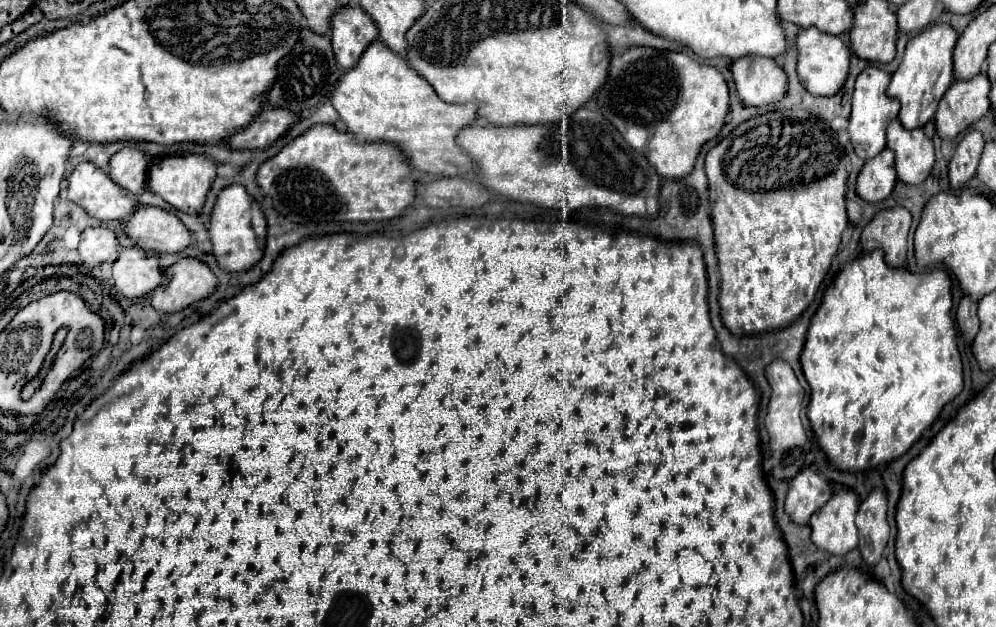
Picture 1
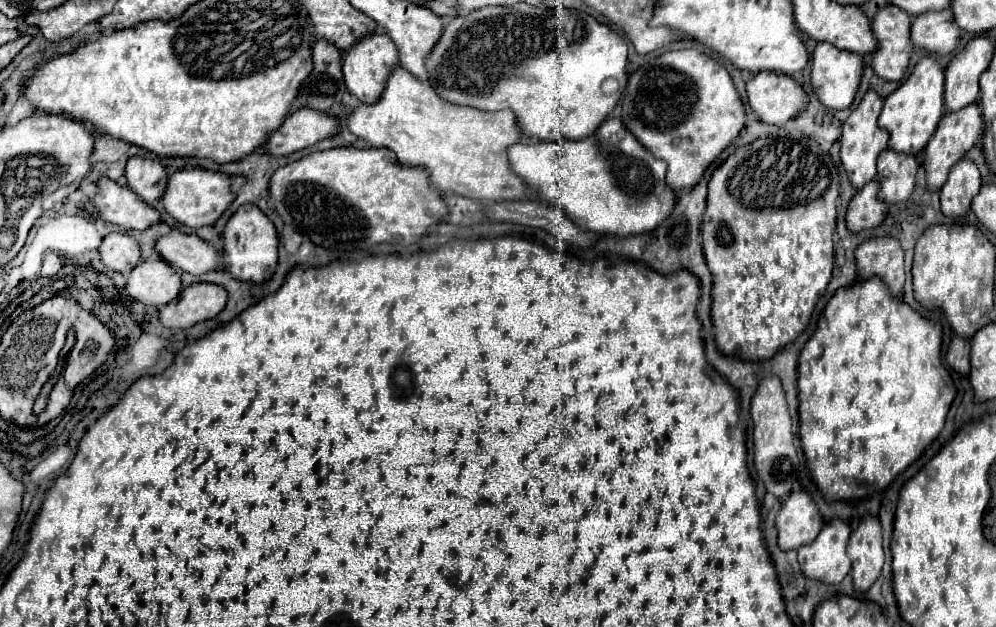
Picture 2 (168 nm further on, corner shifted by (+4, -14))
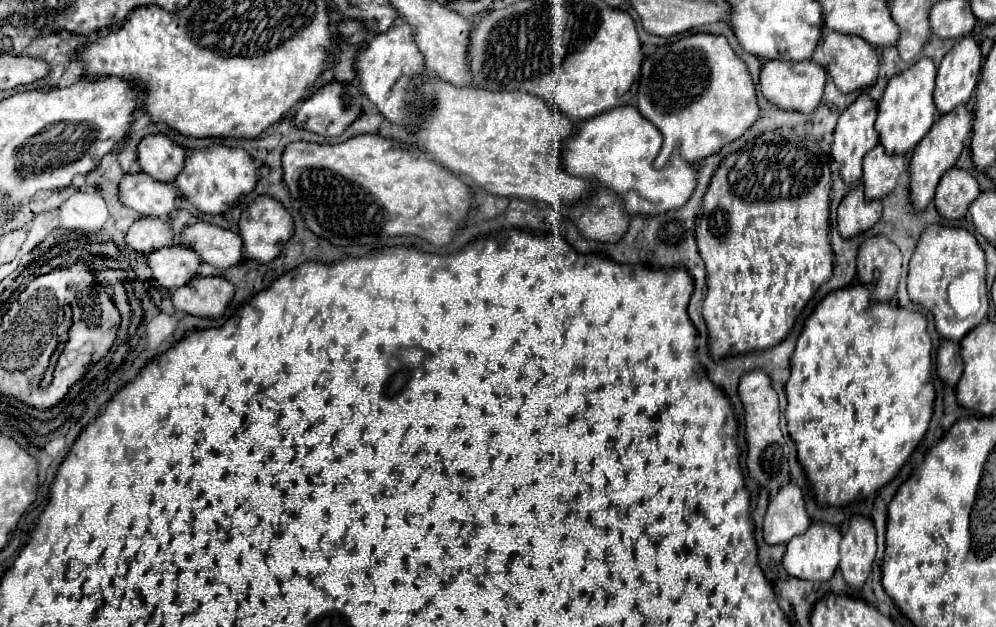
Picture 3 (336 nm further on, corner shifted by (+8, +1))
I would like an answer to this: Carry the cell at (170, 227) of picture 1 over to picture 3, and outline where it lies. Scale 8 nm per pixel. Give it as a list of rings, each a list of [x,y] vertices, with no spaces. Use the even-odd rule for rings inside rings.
[[[196,222],[184,228],[182,242],[196,250],[206,264],[216,268],[232,268],[244,260],[240,236],[208,222]]]

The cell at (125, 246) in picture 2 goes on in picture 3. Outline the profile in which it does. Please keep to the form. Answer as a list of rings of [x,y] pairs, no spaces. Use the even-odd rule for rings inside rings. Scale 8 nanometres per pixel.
[[[158,216],[136,220],[126,234],[126,242],[140,254],[150,254],[154,250],[172,246],[172,238],[172,226]]]

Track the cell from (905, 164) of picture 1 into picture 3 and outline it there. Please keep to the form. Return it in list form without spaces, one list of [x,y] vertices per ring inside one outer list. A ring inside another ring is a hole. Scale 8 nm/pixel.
[[[878,144],[864,156],[862,168],[864,168],[862,184],[866,200],[880,200],[894,190],[900,174],[906,170],[906,158],[886,156],[884,148]]]

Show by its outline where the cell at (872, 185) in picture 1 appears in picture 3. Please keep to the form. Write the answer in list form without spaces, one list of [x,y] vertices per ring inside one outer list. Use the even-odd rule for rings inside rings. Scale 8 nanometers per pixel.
[[[856,186],[838,206],[838,232],[846,240],[870,230],[882,216],[882,202],[866,202],[862,192],[862,186]]]

